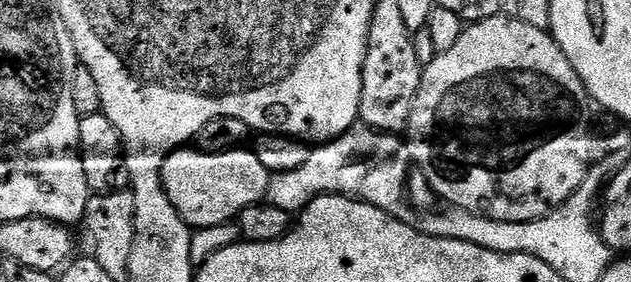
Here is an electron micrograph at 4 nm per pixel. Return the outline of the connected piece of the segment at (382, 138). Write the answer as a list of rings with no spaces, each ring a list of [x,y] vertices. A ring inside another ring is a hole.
[[[354,128],[332,142],[318,145],[310,153],[303,168],[270,177],[268,205],[285,210],[288,215],[293,216],[323,194],[344,194],[354,200],[369,202],[388,214],[404,215],[411,162],[407,157],[406,147],[399,141],[398,137],[391,134],[368,128]]]

